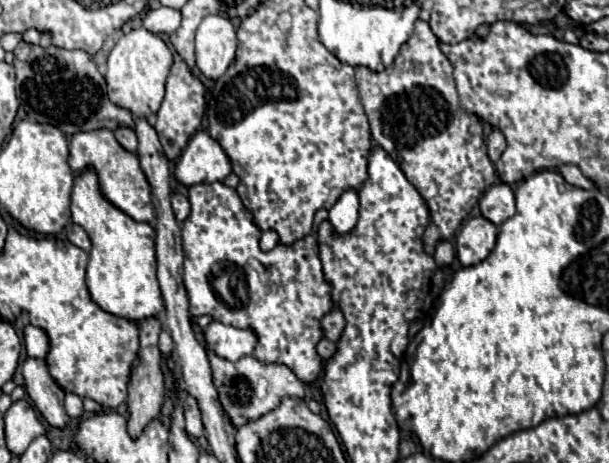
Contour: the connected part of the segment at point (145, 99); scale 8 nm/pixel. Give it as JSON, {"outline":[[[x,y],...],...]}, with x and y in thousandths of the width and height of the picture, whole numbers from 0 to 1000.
{"outline":[[[236,58],[217,63],[200,84],[190,93],[177,123],[177,158],[174,158],[174,179],[177,179],[177,210],[217,240],[227,253],[243,253],[246,244],[256,244],[266,227],[269,214],[269,188],[273,188],[273,166],[282,145],[282,114],[273,102],[273,93],[240,67]]]}

